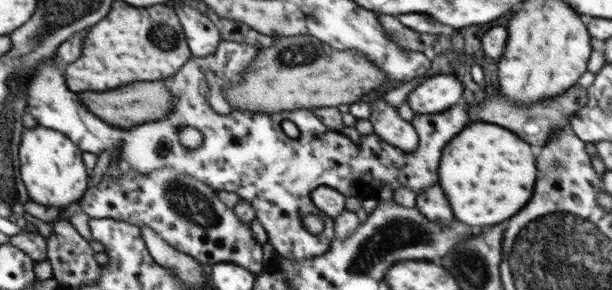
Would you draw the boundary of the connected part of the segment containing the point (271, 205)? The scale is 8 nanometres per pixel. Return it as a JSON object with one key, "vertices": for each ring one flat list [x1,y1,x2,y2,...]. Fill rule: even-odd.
{"vertices":[[221,41,212,55,190,57,174,75,166,79,166,86,174,96,172,113,164,119,142,123,132,129,116,129,84,109,78,95,68,89,64,69,54,63,56,57,50,57,36,66,32,78,28,80,27,111,41,126,64,133,82,152,98,156,106,151,112,156,112,152,120,148,118,155,114,153,113,157,128,162,131,169,136,169,141,175,170,167,181,175,198,179,212,190,234,191,240,200,247,200,256,210,256,220,264,227,275,253,288,259,321,256,332,244,333,218,322,215,311,199,312,192,318,187,330,187,346,197,357,196,363,200,378,198,377,194,384,184,388,184,393,191,406,187,420,194,438,181,438,163,444,145,468,123,464,105,454,105,434,115,416,113,410,121,418,134,418,148,414,152,401,151,376,133,360,136,358,147,340,131,326,127,318,112,304,109,266,112,264,115,234,109,226,115,215,112,208,101,210,88,204,72,214,71,218,78,224,80,224,84,238,82,246,66,260,50,262,48,256,47,255,43,246,45],[284,119,296,124,300,132,298,137,290,138,282,130],[184,127,194,127,202,133,200,147,186,149,182,145,178,133],[304,215,322,215,324,231,320,235,308,233,302,227]]}

